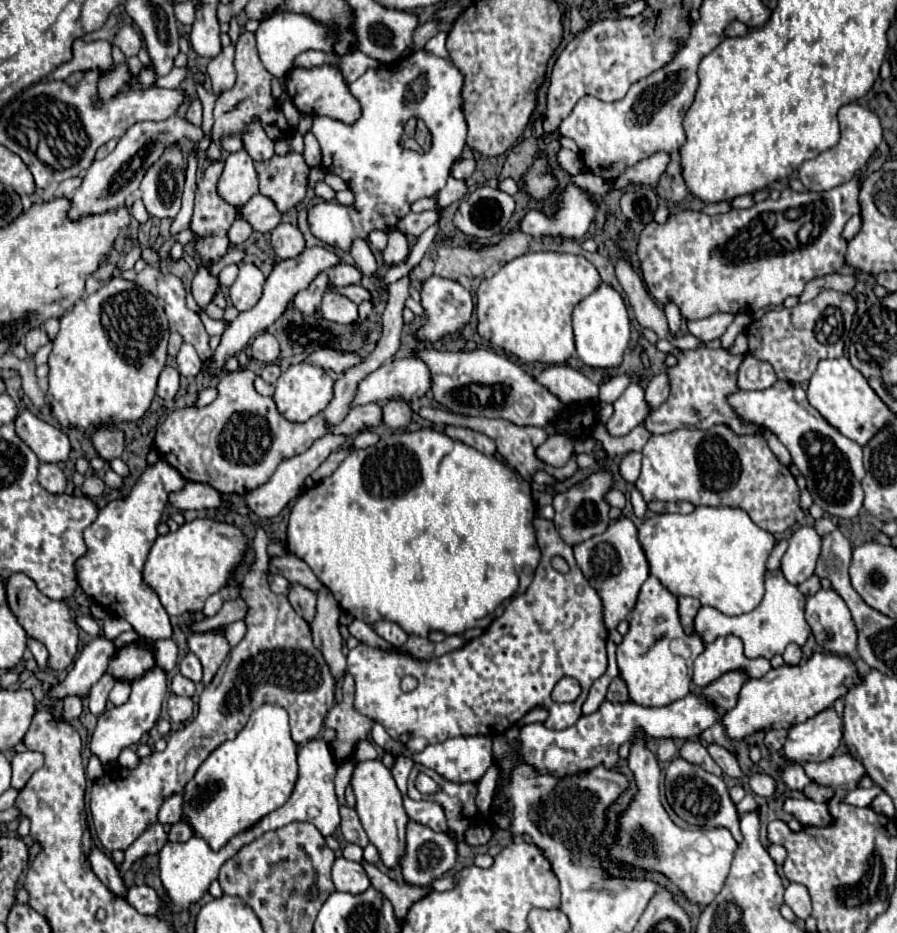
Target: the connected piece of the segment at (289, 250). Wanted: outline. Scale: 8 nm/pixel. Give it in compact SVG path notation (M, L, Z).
M279 223L271 231L271 245L279 259L293 259L305 249L301 231L291 223Z

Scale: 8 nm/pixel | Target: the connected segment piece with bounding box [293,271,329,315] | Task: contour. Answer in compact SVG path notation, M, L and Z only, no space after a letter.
M323 271L323 273L319 273L311 281L311 285L307 289L299 291L293 297L293 307L297 311L301 311L303 315L315 315L315 313L319 313L319 305L321 305L321 299L323 299L327 287L329 287L329 279L327 279L327 273Z

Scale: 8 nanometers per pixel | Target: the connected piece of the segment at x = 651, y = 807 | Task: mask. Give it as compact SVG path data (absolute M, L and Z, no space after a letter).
M633 743L629 755L629 769L635 779L635 797L631 799L627 811L623 811L619 821L619 837L625 843L615 847L625 847L623 869L641 869L649 873L661 873L683 893L689 903L709 905L721 891L725 877L729 873L737 841L733 835L719 829L681 829L677 827L659 801L659 765L655 755L647 749L645 743Z

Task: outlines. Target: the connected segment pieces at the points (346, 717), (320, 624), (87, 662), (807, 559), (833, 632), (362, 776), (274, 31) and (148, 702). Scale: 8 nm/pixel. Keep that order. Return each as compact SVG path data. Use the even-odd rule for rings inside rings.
M347 673L343 679L343 701L337 703L325 719L327 727L333 727L337 731L337 739L331 743L335 759L341 763L351 757L355 745L363 739L367 739L373 721L353 707L353 693L355 693L355 683L353 677Z
M321 587L321 591L317 593L317 615L311 623L311 633L315 647L323 653L335 681L341 681L347 669L345 655L341 653L343 641L339 635L339 621L337 621L339 615L341 609L335 597L325 587Z
M97 637L93 639L83 651L81 655L75 659L75 663L71 665L71 669L67 671L67 677L63 681L59 681L57 685L49 687L47 695L53 701L61 701L69 695L81 697L85 699L89 695L89 689L101 679L101 675L105 673L109 659L115 653L115 645L113 641L105 639L105 637Z
M797 527L793 531L793 535L789 537L789 547L781 559L781 571L783 571L785 579L791 585L799 585L799 583L807 581L815 571L815 561L817 561L819 553L821 553L821 537L817 535L817 531L813 527Z
M819 589L805 603L805 619L815 641L839 657L851 657L857 651L857 629L845 601L835 589Z
M357 761L351 777L351 787L357 799L355 811L359 813L361 825L369 837L369 841L379 849L379 855L387 867L397 867L401 853L405 851L405 827L409 823L409 817L403 809L401 793L395 785L395 779L391 771L379 761Z
M277 11L271 19L261 21L257 33L257 49L261 63L273 77L283 77L291 65L293 59L307 49L321 49L321 51L333 51L335 43L339 41L339 27L331 23L321 23L311 19L307 13L297 13L297 11Z
M155 665L153 669L149 669L141 677L137 677L131 685L133 685L133 689L131 689L129 701L119 707L113 707L111 711L105 711L99 717L97 727L93 731L91 753L95 753L103 765L117 761L121 749L137 743L157 723L157 717L161 711L161 701L167 691L167 673L159 665Z

